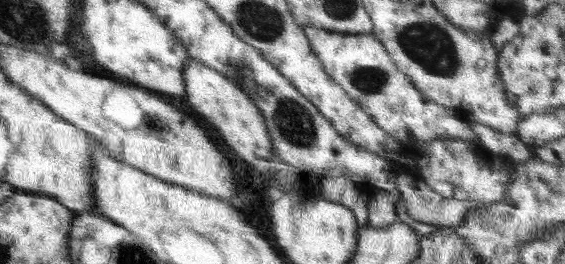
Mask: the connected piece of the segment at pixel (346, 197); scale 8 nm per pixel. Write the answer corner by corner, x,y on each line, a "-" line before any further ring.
324,177
322,179
321,197
352,210
358,228
361,230
368,226
367,200
359,192
356,192
355,184
348,177

